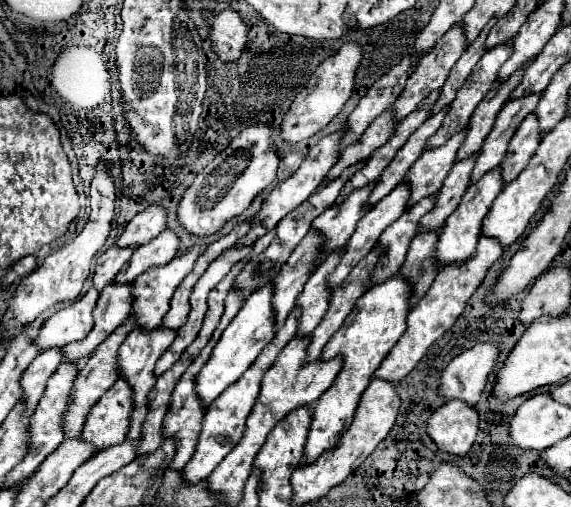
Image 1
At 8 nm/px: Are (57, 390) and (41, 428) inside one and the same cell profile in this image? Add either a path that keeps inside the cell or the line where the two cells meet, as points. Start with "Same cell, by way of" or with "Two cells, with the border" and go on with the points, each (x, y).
Same cell, by way of (48, 407)

